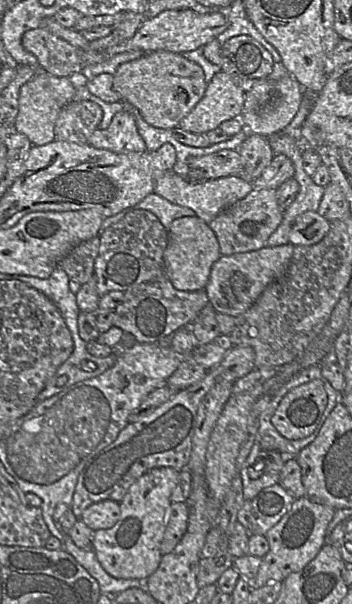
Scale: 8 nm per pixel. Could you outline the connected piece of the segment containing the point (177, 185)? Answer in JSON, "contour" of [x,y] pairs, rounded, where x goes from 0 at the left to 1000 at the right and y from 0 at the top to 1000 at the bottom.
{"contour":[[[489,281],[460,288],[438,306],[443,321],[486,336],[545,346],[560,359],[591,371],[634,348],[702,325],[716,315],[716,303],[699,301],[676,291],[625,293],[582,300],[534,300]]]}

